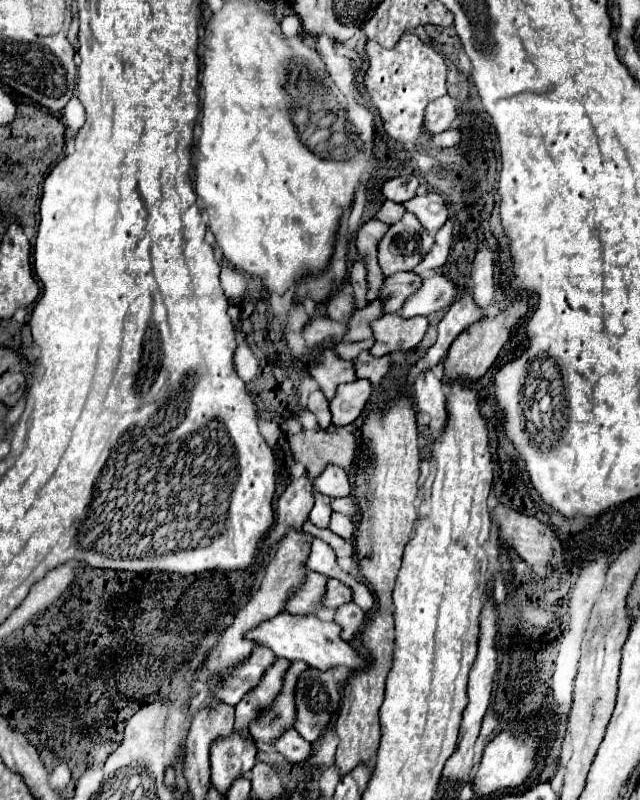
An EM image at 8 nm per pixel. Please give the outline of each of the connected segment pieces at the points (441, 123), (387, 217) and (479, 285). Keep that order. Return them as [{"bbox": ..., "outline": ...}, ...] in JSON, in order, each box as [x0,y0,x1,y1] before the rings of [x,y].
[{"bbox":[426,93,458,133],"outline":[[[446,93],[444,97],[438,97],[436,101],[432,101],[432,105],[428,105],[428,109],[426,109],[426,129],[430,133],[442,133],[442,131],[450,129],[450,125],[454,123],[456,117],[458,117],[456,97]]]},{"bbox":[376,201,406,225],"outline":[[[386,201],[386,203],[382,205],[382,209],[376,213],[376,219],[380,219],[380,221],[392,225],[392,223],[400,221],[404,213],[406,213],[404,205],[400,205],[400,203],[392,203],[392,201]]]},{"bbox":[472,249,494,311],"outline":[[[482,249],[474,259],[474,273],[472,273],[472,297],[474,303],[488,311],[494,299],[494,263],[490,249]]]}]

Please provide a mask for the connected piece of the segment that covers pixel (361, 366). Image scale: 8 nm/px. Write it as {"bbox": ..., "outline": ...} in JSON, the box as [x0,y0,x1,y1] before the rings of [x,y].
{"bbox":[354,351,392,387],"outline":[[[364,351],[364,353],[360,353],[358,359],[354,359],[354,365],[356,365],[356,375],[360,379],[368,379],[368,381],[372,381],[374,387],[380,387],[382,379],[390,371],[392,355],[374,357],[370,351]]]}

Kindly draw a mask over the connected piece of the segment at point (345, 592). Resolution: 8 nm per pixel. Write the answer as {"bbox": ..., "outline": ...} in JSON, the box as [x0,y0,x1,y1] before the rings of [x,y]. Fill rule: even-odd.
{"bbox":[322,579,352,607],"outline":[[[330,579],[326,597],[322,601],[324,607],[340,607],[340,605],[350,603],[350,601],[352,601],[352,589],[338,579]]]}

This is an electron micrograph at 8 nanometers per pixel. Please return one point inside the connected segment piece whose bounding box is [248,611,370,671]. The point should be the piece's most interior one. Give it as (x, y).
(306, 638)

